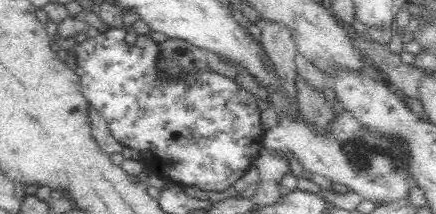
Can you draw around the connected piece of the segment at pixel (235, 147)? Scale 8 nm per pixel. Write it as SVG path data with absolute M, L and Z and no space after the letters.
M109 28L96 38L87 39L73 47L76 54L76 74L85 100L105 120L113 137L119 143L141 153L147 169L167 182L203 191L225 191L241 179L254 163L262 147L265 130L261 128L259 97L237 85L233 78L225 77L214 69L193 69L170 77L158 71L161 48L148 34L138 35L135 44L127 42L130 28Z

